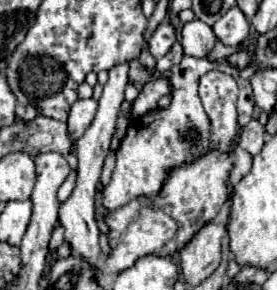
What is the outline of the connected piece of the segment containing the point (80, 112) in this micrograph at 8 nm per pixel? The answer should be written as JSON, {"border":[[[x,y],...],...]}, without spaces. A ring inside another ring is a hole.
{"border":[[[93,98],[77,100],[71,106],[67,116],[67,134],[73,142],[79,140],[79,136],[83,136],[83,132],[91,126],[91,116],[95,116],[95,108],[97,108],[97,102]]]}

